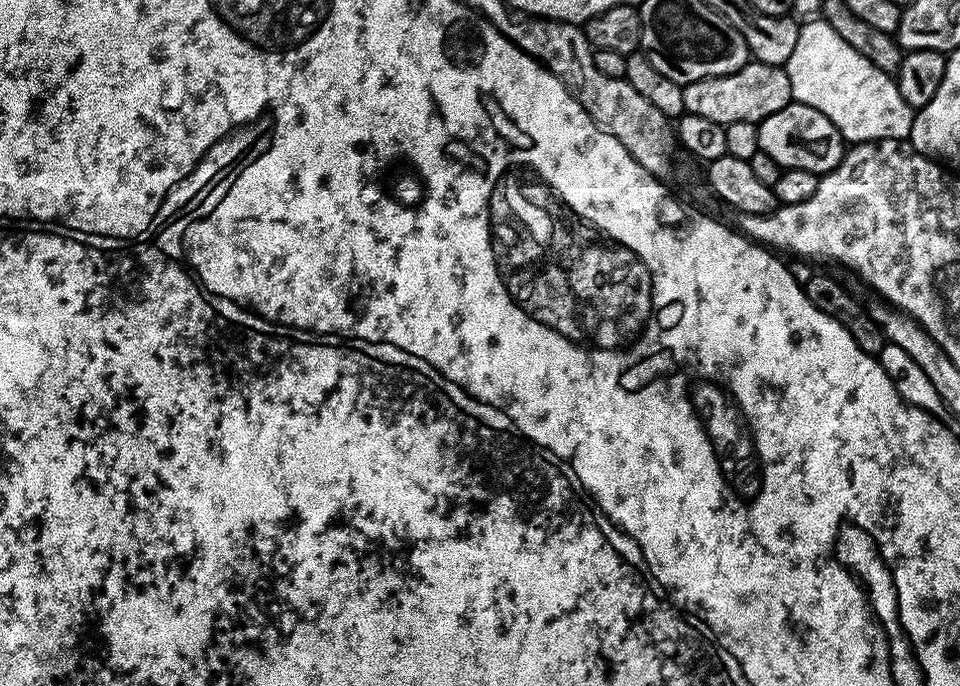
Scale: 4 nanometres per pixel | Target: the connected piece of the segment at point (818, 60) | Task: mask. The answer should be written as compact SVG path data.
M822 18L801 25L797 45L784 67L793 99L830 118L845 141L853 144L911 137L916 112L898 93L895 79L858 54Z

